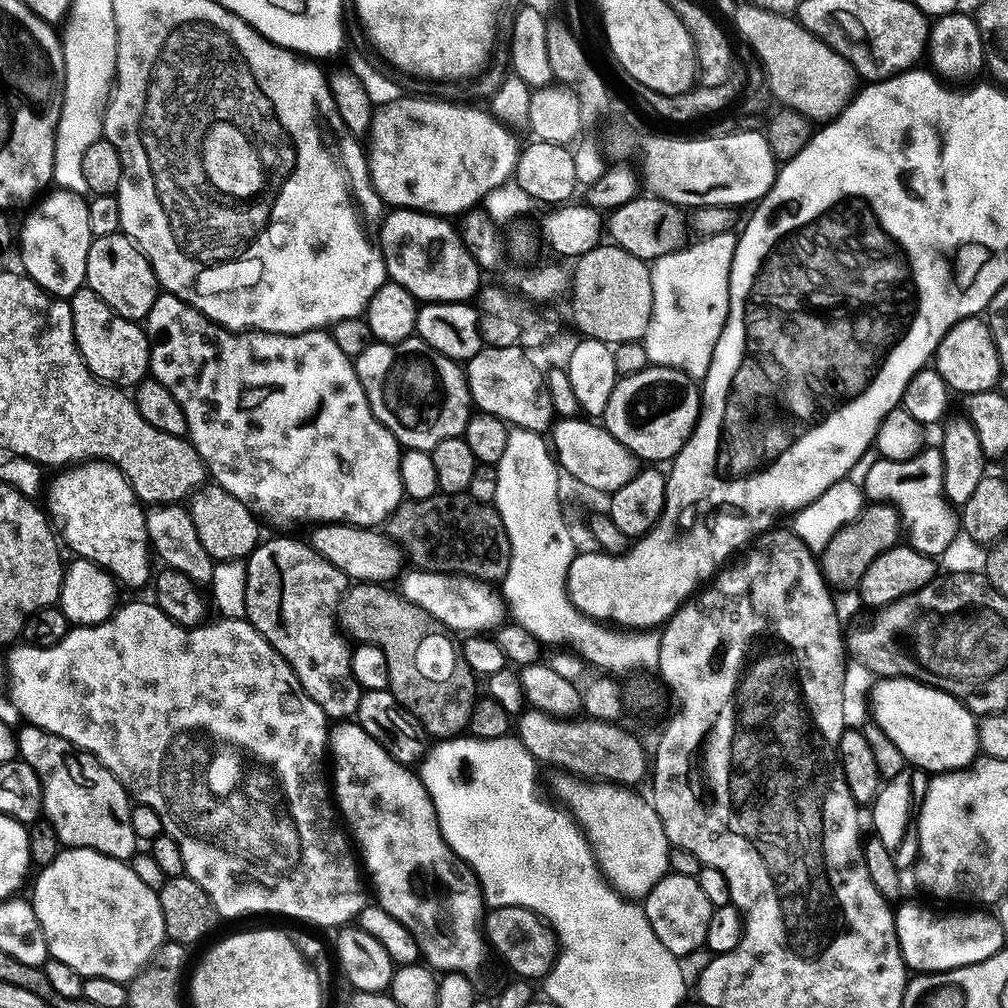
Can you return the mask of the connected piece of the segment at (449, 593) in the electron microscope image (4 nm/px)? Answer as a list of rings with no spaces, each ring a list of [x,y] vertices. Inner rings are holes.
[[[405,571],[399,577],[398,591],[405,600],[426,610],[438,622],[442,622],[449,633],[484,634],[497,627],[500,612],[502,616],[502,596],[491,583],[475,580],[470,576],[454,576],[446,572]]]

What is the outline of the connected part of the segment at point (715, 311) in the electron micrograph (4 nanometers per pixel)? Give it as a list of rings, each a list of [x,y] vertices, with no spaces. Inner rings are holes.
[[[735,231],[720,232],[651,261],[652,321],[642,341],[649,365],[677,368],[692,380],[703,381],[728,317],[728,275],[736,237]]]

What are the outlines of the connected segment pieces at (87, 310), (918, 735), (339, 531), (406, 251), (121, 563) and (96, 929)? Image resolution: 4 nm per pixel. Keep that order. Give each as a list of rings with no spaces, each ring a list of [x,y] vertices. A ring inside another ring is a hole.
[[[79,288],[70,298],[74,338],[86,366],[99,380],[131,389],[149,375],[150,345],[148,333],[137,321],[119,316],[94,290]]]
[[[880,678],[875,682],[871,719],[886,730],[913,769],[929,774],[959,772],[977,759],[980,752],[980,738],[976,733],[978,720],[965,701],[957,700],[941,688],[919,684],[917,680]]]
[[[320,522],[310,537],[312,548],[326,558],[338,570],[342,570],[344,575],[352,582],[363,582],[366,584],[379,584],[389,582],[401,573],[400,560],[401,553],[395,540],[389,538],[383,531],[375,527],[359,528],[357,524],[330,524]]]
[[[392,208],[389,213],[381,219],[378,243],[391,283],[401,284],[420,302],[459,304],[471,301],[479,293],[482,269],[451,219],[414,208]]]
[[[107,460],[81,462],[57,471],[53,476],[56,477],[52,485],[50,480],[46,488],[46,512],[58,525],[67,551],[69,548],[79,559],[107,568],[111,576],[128,588],[140,588],[147,580],[149,583],[154,576],[154,567],[148,561],[146,508],[134,494],[128,479]]]
[[[64,848],[58,858],[50,862],[50,866],[39,869],[35,876],[36,885],[32,888],[30,903],[34,914],[38,914],[48,955],[58,962],[66,962],[66,966],[70,966],[70,970],[79,976],[131,982],[165,943],[162,906],[157,889],[141,882],[138,874],[134,874],[131,863],[98,854],[98,850]]]

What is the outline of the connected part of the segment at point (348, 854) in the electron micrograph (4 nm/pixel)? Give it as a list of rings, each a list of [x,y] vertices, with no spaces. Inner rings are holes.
[[[136,600],[133,604],[123,604],[101,624],[73,627],[66,638],[58,642],[58,646],[35,648],[21,643],[16,646],[20,648],[13,647],[13,652],[6,661],[9,676],[7,689],[12,692],[13,706],[28,719],[25,721],[31,727],[46,730],[70,742],[81,753],[94,756],[99,764],[110,770],[110,774],[114,774],[114,778],[118,778],[118,782],[122,782],[136,804],[150,806],[150,810],[154,810],[154,814],[162,818],[163,835],[174,838],[182,850],[185,873],[194,882],[198,882],[198,886],[202,886],[206,894],[210,894],[210,902],[214,902],[221,917],[248,916],[251,912],[281,912],[284,916],[305,920],[308,923],[305,925],[321,924],[324,928],[333,927],[332,929],[347,925],[351,916],[352,919],[359,917],[360,911],[366,907],[366,880],[362,875],[353,841],[338,819],[338,809],[330,791],[330,776],[326,771],[330,721],[318,702],[314,702],[314,698],[306,694],[291,666],[247,619],[220,618],[217,619],[217,624],[205,622],[195,628],[186,629],[174,623],[155,603],[143,604]]]

